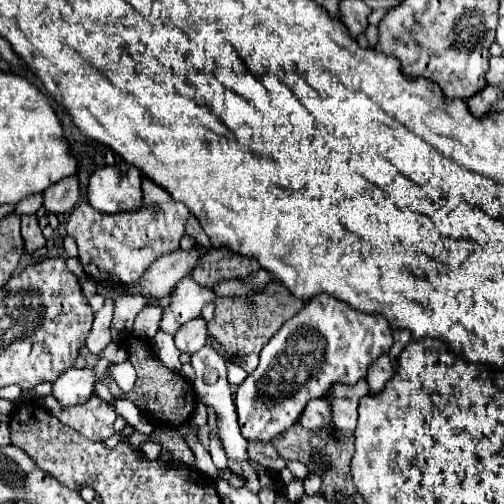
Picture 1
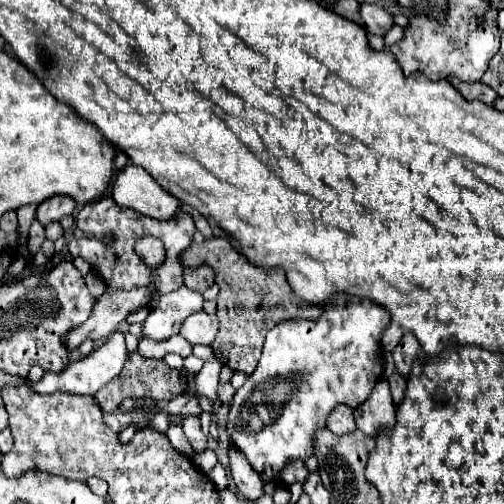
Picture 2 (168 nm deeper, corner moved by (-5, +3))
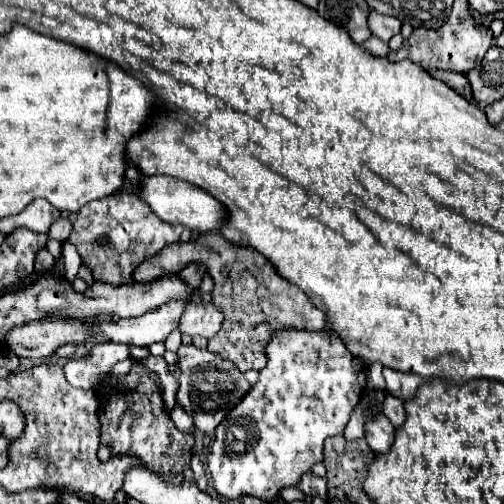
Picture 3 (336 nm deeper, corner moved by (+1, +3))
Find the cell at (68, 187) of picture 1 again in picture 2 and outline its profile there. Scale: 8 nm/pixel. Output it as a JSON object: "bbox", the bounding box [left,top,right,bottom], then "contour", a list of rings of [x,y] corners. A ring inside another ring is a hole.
{"bbox":[36,196,76,226],"contour":[[[54,196],[48,198],[46,202],[42,202],[36,208],[36,220],[46,226],[50,222],[60,222],[64,216],[72,214],[76,210],[76,202],[72,198],[62,198],[62,196]]]}

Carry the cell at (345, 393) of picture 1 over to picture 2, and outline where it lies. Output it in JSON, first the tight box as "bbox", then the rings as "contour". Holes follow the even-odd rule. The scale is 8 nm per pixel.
{"bbox":[356,378,396,438],"contour":[[[382,378],[378,386],[374,386],[374,394],[370,394],[370,398],[356,410],[358,410],[358,428],[366,436],[374,438],[374,434],[378,434],[380,430],[394,426],[396,408],[392,404],[392,396],[390,396],[386,378]]]}

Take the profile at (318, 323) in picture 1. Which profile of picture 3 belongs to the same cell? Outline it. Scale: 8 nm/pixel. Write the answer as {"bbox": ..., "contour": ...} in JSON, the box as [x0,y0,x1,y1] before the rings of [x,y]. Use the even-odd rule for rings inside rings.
{"bbox":[208,328,368,500],"contour":[[[280,328],[272,332],[266,346],[266,366],[260,370],[258,382],[252,390],[230,410],[228,418],[220,422],[214,432],[214,442],[208,454],[208,470],[216,492],[228,500],[238,500],[240,494],[252,494],[262,500],[272,500],[284,486],[294,486],[314,462],[322,460],[322,444],[328,436],[342,434],[354,406],[360,402],[368,364],[348,352],[342,338],[326,330],[296,330]]]}

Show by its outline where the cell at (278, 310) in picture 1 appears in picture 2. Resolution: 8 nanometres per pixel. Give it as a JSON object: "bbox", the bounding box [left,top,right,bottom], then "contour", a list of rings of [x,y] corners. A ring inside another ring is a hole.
{"bbox":[180,238,322,374],"contour":[[[208,238],[202,244],[192,244],[180,252],[180,262],[184,268],[208,264],[216,274],[216,284],[220,286],[218,294],[218,320],[220,330],[212,344],[214,356],[228,368],[252,374],[262,354],[266,332],[272,330],[278,322],[306,318],[316,320],[322,314],[322,308],[304,304],[290,288],[282,268],[262,268],[252,264],[244,254],[240,254],[226,238]]]}

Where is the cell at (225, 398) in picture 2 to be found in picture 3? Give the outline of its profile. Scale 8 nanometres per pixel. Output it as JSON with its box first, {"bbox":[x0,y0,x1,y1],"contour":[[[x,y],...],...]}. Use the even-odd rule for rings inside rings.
{"bbox":[176,346,252,434],"contour":[[[180,346],[178,358],[180,358],[178,366],[182,368],[182,378],[176,402],[194,418],[194,426],[198,430],[202,430],[204,434],[214,434],[216,426],[252,386],[246,382],[244,374],[232,362],[208,350],[200,350],[196,346]]]}

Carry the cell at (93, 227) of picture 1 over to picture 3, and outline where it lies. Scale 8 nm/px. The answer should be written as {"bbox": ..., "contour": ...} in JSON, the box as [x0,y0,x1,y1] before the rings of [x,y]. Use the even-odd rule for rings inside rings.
{"bbox":[68,192,182,284],"contour":[[[116,192],[108,198],[90,202],[78,212],[78,218],[74,222],[74,230],[68,238],[70,244],[76,246],[82,262],[92,270],[92,276],[96,282],[106,284],[134,284],[134,270],[144,262],[144,258],[150,258],[158,254],[164,246],[178,242],[182,234],[182,226],[172,226],[168,222],[162,222],[156,218],[144,202],[134,198],[128,192]],[[100,236],[108,236],[110,244],[106,248],[100,248],[96,240]]]}

